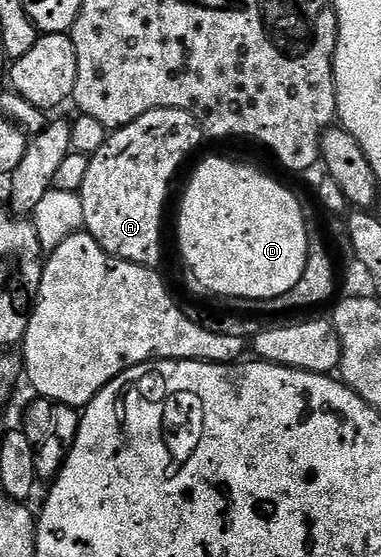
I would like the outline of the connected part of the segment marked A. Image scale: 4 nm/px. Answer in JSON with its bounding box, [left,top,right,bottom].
[81,109,204,270]

